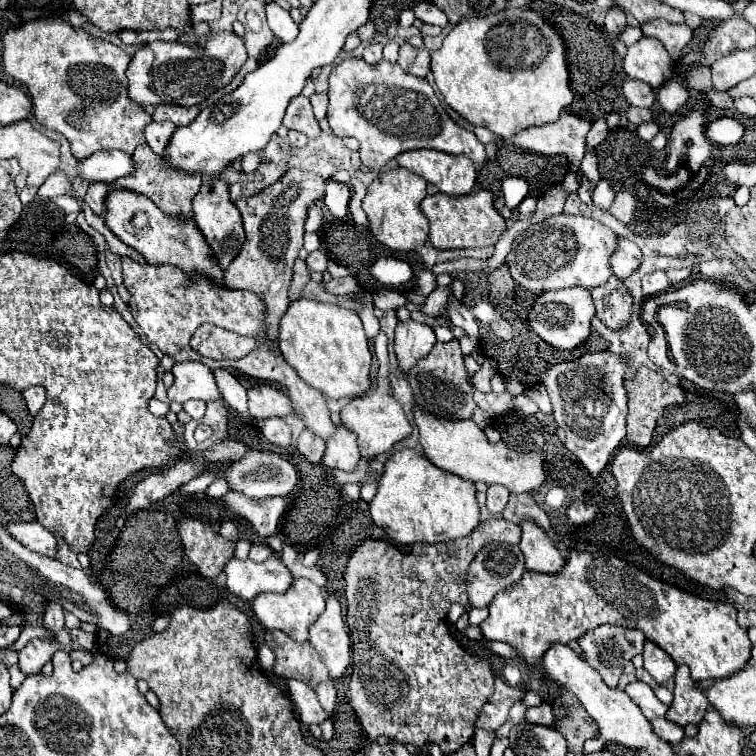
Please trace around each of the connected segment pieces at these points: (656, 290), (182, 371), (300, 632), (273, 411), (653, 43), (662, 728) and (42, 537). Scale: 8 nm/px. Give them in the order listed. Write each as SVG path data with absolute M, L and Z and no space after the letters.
M652 272L652 274L648 274L648 276L642 278L644 298L654 296L654 294L660 294L660 292L666 292L670 286L672 286L672 284L670 284L666 272Z
M176 362L172 368L174 384L168 388L170 402L184 404L186 400L216 400L220 392L214 384L212 370L202 362Z
M296 578L284 594L258 594L252 612L266 630L282 630L296 642L306 642L310 624L324 612L324 590L306 578Z
M260 384L248 390L248 408L250 408L250 414L258 420L286 418L294 414L290 398L282 394L278 388L268 384Z
M642 36L628 48L624 70L630 78L642 80L652 88L660 88L666 80L672 78L672 60L660 40Z
M658 718L658 720L650 720L652 724L652 730L654 734L658 734L660 738L664 738L666 742L674 744L674 742L680 742L684 738L684 728L666 720L666 718Z
M22 522L22 524L8 524L6 528L26 548L30 548L30 550L34 550L38 554L46 554L50 558L56 558L56 554L58 554L56 538L42 524L38 524L38 522Z

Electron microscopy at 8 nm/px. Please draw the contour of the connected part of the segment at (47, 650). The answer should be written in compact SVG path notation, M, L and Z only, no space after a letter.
M34 638L30 640L20 652L18 652L18 658L20 658L20 670L24 674L38 674L40 668L52 658L52 654L58 650L58 642L48 642L48 640L40 640L40 638Z

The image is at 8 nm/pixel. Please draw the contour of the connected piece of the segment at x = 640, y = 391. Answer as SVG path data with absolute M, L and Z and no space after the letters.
M640 368L634 380L626 380L626 390L628 390L628 434L626 438L634 442L636 446L644 448L650 444L656 418L664 412L666 406L672 404L682 404L684 402L684 392L680 386L670 386L658 372L650 368Z

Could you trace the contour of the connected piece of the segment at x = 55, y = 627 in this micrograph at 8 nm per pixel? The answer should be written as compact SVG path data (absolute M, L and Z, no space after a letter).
M50 604L48 606L48 610L46 610L46 614L44 614L44 628L52 634L52 636L56 636L62 628L64 628L64 614L62 614L62 608L60 608L60 604Z

